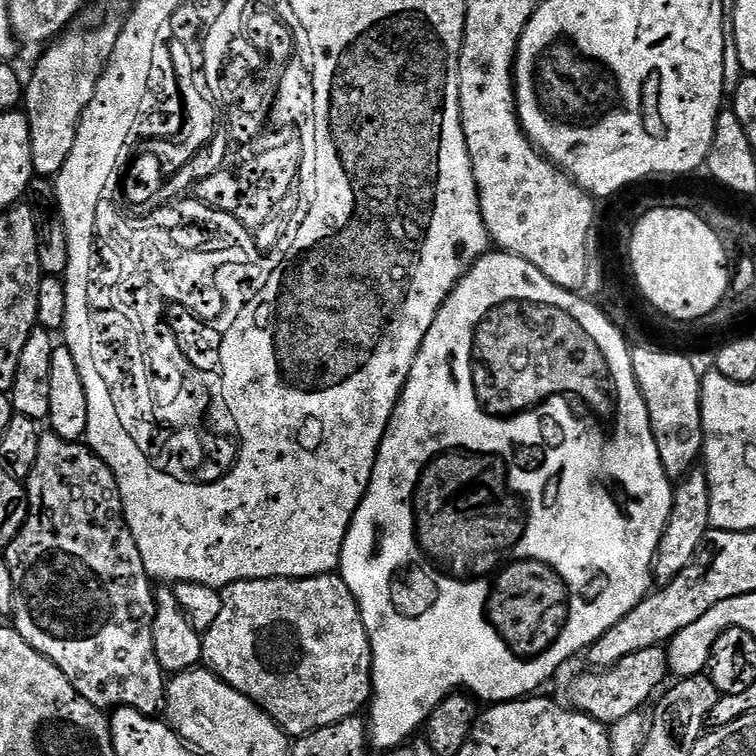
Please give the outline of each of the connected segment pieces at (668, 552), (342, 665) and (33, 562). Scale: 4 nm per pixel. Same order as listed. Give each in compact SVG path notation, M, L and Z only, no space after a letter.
M696 466L679 480L672 494L672 513L656 551L654 580L657 585L669 584L675 576L682 574L682 570L686 570L686 566L690 566L690 562L696 557L696 551L700 549L700 543L710 531L709 518L708 474L703 467Z
M339 574L327 576L307 576L301 580L287 580L286 578L266 578L265 580L243 580L234 582L220 592L222 611L210 626L208 632L203 633L204 654L203 663L215 672L224 683L238 690L246 698L250 698L260 707L271 720L276 721L289 737L299 738L318 730L322 726L330 726L334 722L342 722L348 716L355 716L371 701L372 690L372 647L366 626L362 622L362 614L350 586Z
M48 430L43 433L38 442L38 462L34 462L34 470L30 470L26 481L28 490L28 516L24 519L24 525L20 527L19 534L8 543L6 555L8 557L8 565L10 566L10 574L14 574L14 610L12 616L14 617L14 627L18 634L22 634L22 638L26 638L26 642L30 642L30 646L34 646L34 650L38 650L44 656L50 658L50 662L54 662L54 666L58 666L58 670L62 670L62 674L66 674L66 678L70 678L70 682L74 686L74 690L78 690L78 694L82 698L86 698L86 702L90 702L95 708L101 710L115 710L117 708L133 708L138 710L144 716L155 717L156 712L165 707L166 704L166 673L161 668L158 658L154 654L154 634L152 633L152 623L154 622L154 614L156 613L156 598L154 595L154 584L150 579L146 566L142 566L142 554L138 554L138 546L134 542L134 534L130 534L130 526L124 517L124 507L122 506L122 498L118 490L118 482L114 478L114 474L106 466L106 462L102 462L102 458L98 458L96 453L91 448L85 446L83 443L74 440L63 440L58 438L55 432Z

